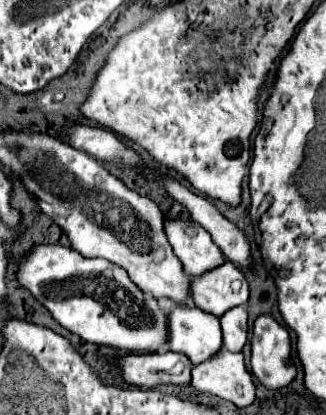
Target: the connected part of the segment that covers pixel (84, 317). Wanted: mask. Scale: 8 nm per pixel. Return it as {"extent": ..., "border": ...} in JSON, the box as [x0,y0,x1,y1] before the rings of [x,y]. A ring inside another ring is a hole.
{"extent":[17,244,167,352],"border":[[[39,244],[25,252],[21,258],[17,280],[35,296],[37,302],[41,302],[51,312],[51,316],[63,328],[87,342],[115,346],[125,352],[155,352],[167,340],[167,316],[159,308],[157,300],[145,300],[143,292],[127,278],[127,274],[103,258],[85,258],[61,244]]]}

